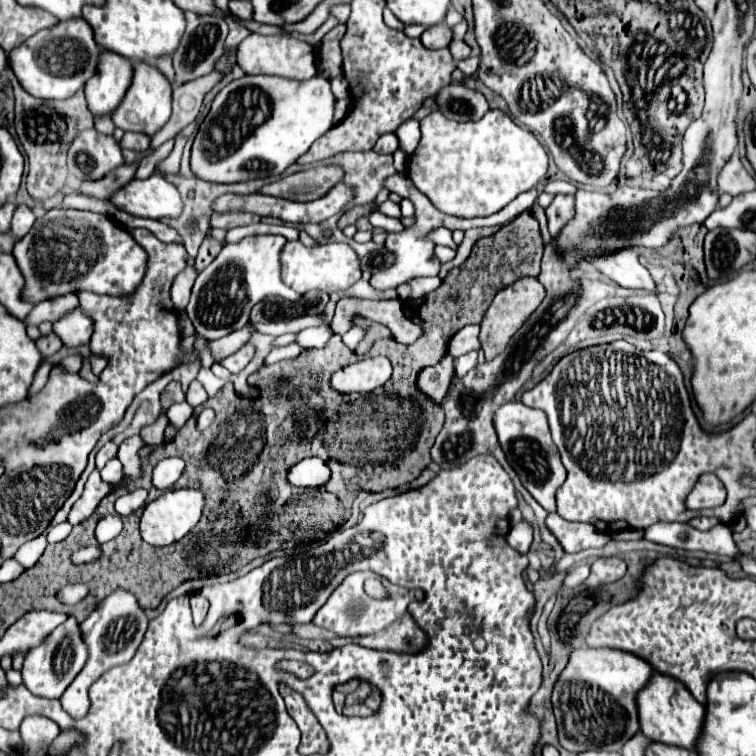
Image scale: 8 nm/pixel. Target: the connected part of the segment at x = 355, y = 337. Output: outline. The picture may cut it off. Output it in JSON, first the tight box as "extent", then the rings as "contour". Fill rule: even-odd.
{"extent":[342,327,364,349],"contour":[[[352,327],[348,333],[342,335],[342,339],[344,339],[344,343],[346,343],[350,349],[356,349],[358,341],[362,339],[362,335],[364,335],[364,329],[360,329],[360,327]]]}

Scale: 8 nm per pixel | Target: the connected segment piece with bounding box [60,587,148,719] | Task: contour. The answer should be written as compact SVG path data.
M114 589L106 599L102 599L94 611L88 615L86 621L80 623L80 629L84 633L84 641L88 641L88 649L90 649L90 657L88 657L88 665L84 665L84 669L80 671L80 677L76 677L76 681L72 681L72 685L64 691L64 695L60 697L62 707L76 719L86 717L88 709L90 709L90 699L88 699L88 687L108 669L114 665L122 665L128 663L136 649L140 647L146 629L148 629L148 617L144 613L144 609L140 607L138 599L134 593L126 591L126 589Z

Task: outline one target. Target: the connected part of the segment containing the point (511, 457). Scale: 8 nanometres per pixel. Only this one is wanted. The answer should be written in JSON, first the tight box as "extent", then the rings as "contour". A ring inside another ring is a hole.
{"extent":[494,401,566,511],"contour":[[[508,401],[494,413],[494,429],[500,441],[500,447],[506,453],[508,463],[518,473],[522,485],[530,491],[530,495],[548,511],[556,511],[554,493],[566,479],[566,469],[560,461],[558,449],[550,439],[550,429],[546,421],[546,413],[540,409],[526,407],[520,401]]]}

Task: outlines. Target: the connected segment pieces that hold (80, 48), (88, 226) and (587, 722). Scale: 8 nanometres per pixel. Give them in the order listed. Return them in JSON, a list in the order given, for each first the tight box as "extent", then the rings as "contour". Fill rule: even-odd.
[{"extent":[8,19,100,99],"contour":[[[76,19],[60,21],[52,29],[36,33],[28,45],[20,45],[12,55],[8,53],[8,59],[12,61],[14,75],[28,93],[40,99],[68,99],[82,89],[92,75],[96,75],[100,51],[100,45],[94,41],[92,27],[84,19]]]},{"extent":[12,209,146,303],"contour":[[[78,209],[48,211],[26,237],[16,241],[12,255],[26,279],[24,297],[32,303],[58,297],[58,293],[78,293],[78,289],[100,295],[128,295],[138,287],[146,261],[144,249],[108,215]]]},{"extent":[552,647,654,753],"contour":[[[590,647],[572,651],[572,659],[552,693],[560,745],[572,753],[584,751],[586,743],[596,743],[606,751],[620,751],[640,729],[636,693],[650,683],[652,673],[654,669],[648,661],[626,651]]]}]

